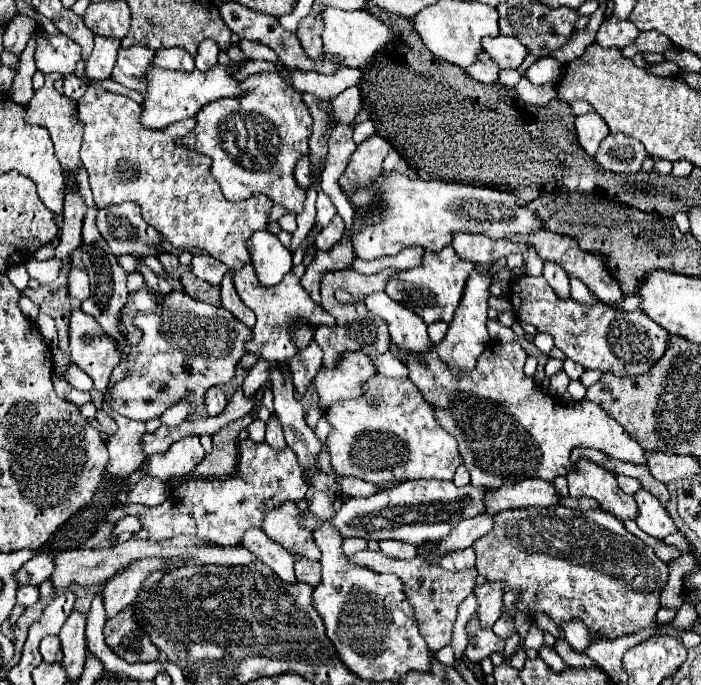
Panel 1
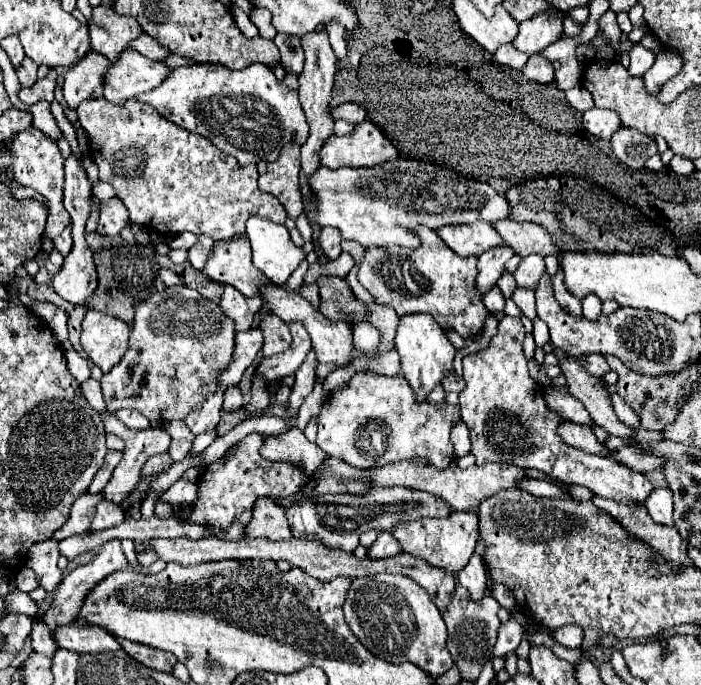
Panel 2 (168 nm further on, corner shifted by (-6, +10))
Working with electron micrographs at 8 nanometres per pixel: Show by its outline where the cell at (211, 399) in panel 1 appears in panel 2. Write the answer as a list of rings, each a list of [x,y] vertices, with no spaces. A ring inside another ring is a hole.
[[[227,388],[227,392],[225,392],[225,402],[223,402],[223,410],[225,412],[235,412],[235,410],[239,410],[243,406],[243,396],[241,396],[241,392],[239,392],[239,388]]]

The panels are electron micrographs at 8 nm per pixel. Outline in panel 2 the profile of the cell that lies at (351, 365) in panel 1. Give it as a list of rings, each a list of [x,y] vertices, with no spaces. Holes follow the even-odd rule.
[[[261,286],[261,294],[263,304],[277,314],[283,322],[301,322],[305,326],[305,330],[311,336],[313,342],[313,350],[317,354],[319,362],[337,362],[339,366],[345,366],[351,362],[351,350],[353,350],[353,332],[349,332],[351,328],[345,322],[333,322],[329,318],[325,318],[319,310],[315,310],[297,290],[287,290],[285,286]]]

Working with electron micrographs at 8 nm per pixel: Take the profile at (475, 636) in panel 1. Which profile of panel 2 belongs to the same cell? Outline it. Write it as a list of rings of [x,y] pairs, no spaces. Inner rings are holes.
[[[511,618],[509,624],[501,624],[501,626],[499,626],[497,644],[495,644],[493,654],[495,654],[495,656],[505,656],[505,654],[509,654],[509,652],[515,652],[517,646],[521,644],[523,636],[525,636],[525,628],[523,628],[515,618]]]

